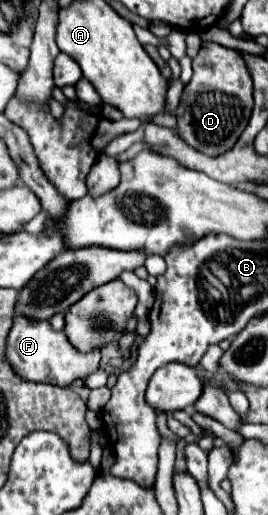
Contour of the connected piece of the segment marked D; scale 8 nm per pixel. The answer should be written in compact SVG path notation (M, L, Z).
M214 41L202 43L198 55L194 57L192 67L194 75L190 83L184 87L180 105L176 109L178 119L176 131L180 139L194 147L196 151L208 157L218 157L232 149L232 145L238 141L238 137L248 125L252 113L252 79L240 55L234 49L222 47Z

